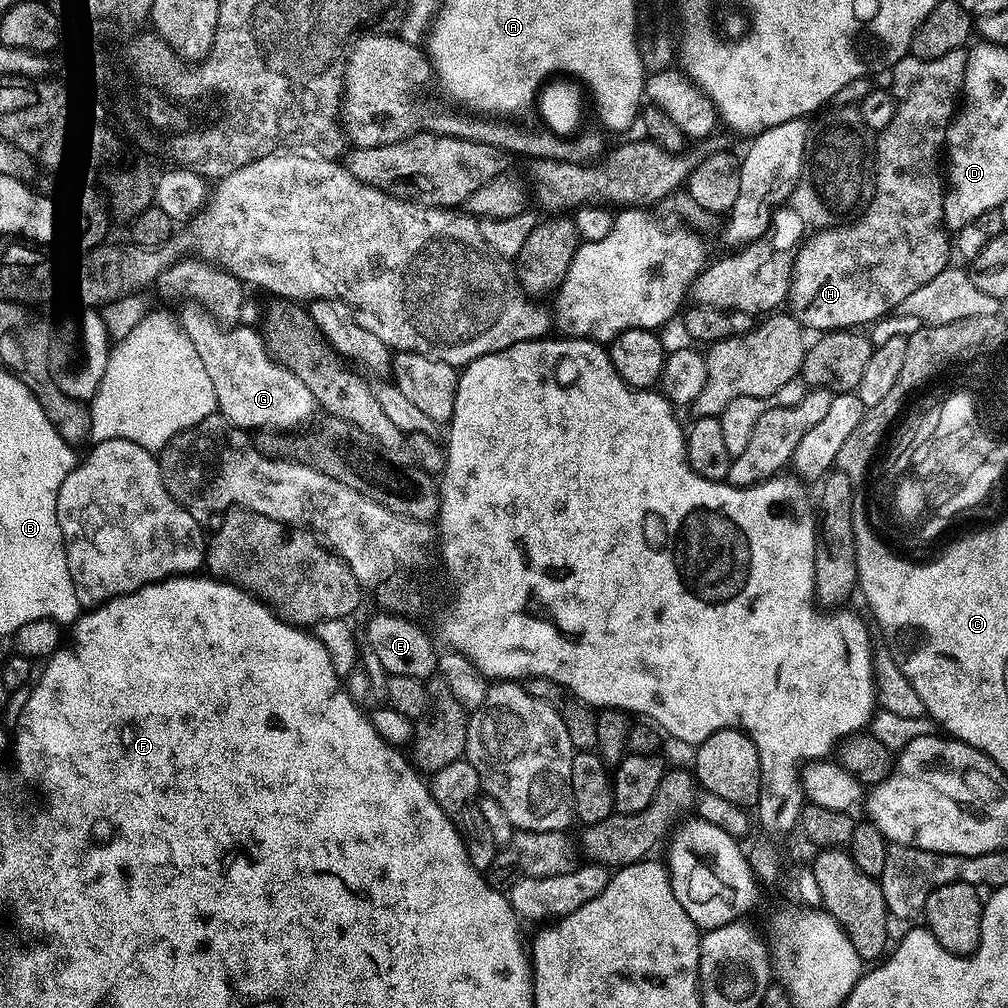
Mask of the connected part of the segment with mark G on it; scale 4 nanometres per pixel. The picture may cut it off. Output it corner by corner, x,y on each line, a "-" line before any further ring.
195,310
188,317
182,320
182,328
190,341
190,348
196,351
196,356
200,359
199,367
206,374
210,374
210,379
214,384
214,392
217,395
217,409
219,415
225,416
232,424
237,424
239,428
253,430
252,428
280,428
276,430
296,430
318,412
318,405
314,394
310,394
310,389
304,385
302,378
298,378
295,372
288,368
281,368
272,359
272,353
264,337
259,331
245,326
224,326
221,332
216,332
216,340
204,340
204,324
207,315
203,311

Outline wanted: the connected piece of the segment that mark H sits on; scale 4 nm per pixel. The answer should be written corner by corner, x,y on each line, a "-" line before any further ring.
959,48
958,50
950,50
950,54
942,54
942,58
934,58
933,60
923,60
909,54
902,57
897,64
891,65
892,84
890,83
890,91
893,98
896,99
896,109
894,110
894,116
890,118
890,124
882,129
874,140
874,191
871,199
863,211
860,212
862,213
861,216
853,224
848,225
847,228
828,228
832,226
826,226
821,230
813,231
796,251
796,261
792,267
792,281
790,282
786,308
791,316
805,329
856,330
861,327
859,324
871,325
881,317
895,313
900,304
906,302
906,297
914,294
914,290
926,286
926,282
930,282
930,278
935,278
936,275
942,274
942,270
949,267
950,236
943,225
946,176
942,171
942,153
946,148
948,125
952,123
952,117
958,108
958,97
964,87
964,71
966,70
967,57
967,51
964,48

